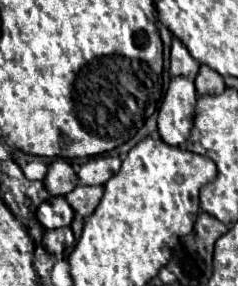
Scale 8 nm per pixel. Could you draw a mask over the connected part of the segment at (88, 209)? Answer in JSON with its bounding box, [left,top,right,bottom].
[67,184,103,216]

